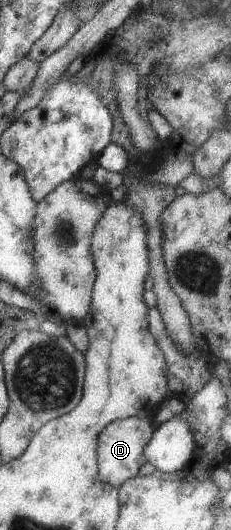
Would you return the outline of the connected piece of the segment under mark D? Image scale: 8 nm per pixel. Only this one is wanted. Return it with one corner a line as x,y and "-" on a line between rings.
136,417
122,418
112,422
99,437
99,472
101,480
119,487
130,477
136,475
138,467
146,463
143,449
146,448
148,440
154,435
156,424
148,419

